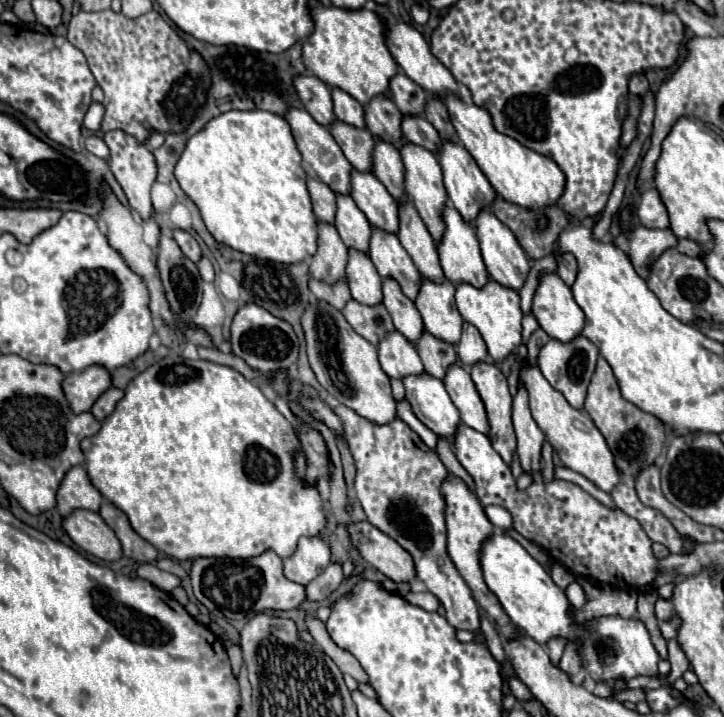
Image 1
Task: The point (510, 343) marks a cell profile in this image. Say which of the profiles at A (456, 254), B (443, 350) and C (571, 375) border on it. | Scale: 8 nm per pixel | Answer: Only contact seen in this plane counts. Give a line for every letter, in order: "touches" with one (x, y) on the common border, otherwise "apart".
A: touches (471, 284)
B: apart
C: apart

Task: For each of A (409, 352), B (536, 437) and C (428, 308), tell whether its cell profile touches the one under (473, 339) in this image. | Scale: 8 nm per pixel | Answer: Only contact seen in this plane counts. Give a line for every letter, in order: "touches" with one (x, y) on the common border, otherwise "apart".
A: apart
B: apart
C: touches (460, 334)

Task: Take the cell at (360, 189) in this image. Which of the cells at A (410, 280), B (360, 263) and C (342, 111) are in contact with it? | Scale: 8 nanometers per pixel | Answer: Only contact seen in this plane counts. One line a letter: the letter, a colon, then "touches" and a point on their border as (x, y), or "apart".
A: touches (384, 230)
B: apart
C: apart

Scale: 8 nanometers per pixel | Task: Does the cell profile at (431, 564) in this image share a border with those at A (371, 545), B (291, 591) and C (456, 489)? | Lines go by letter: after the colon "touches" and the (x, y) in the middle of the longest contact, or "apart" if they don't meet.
A: touches (397, 542)
B: apart
C: touches (447, 551)

